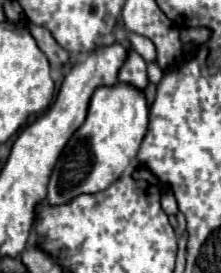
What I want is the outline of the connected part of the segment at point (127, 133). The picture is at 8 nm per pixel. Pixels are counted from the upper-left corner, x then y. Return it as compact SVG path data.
M122 83L98 87L92 95L84 125L72 135L52 171L46 197L48 205L56 207L60 203L68 203L68 199L76 199L76 195L100 193L108 189L112 181L120 179L126 167L136 159L140 143L146 135L146 127L148 105L142 91Z

